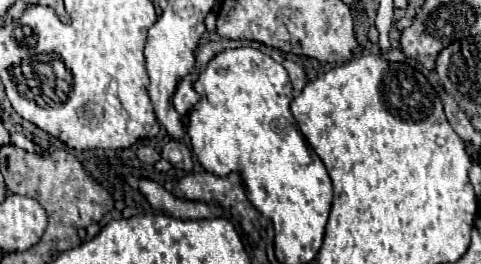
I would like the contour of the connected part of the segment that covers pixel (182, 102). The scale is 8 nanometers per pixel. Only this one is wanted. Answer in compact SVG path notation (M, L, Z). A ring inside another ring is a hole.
M186 76L186 78L178 84L176 94L174 94L174 98L172 98L172 104L174 104L176 112L182 114L182 116L200 100L200 94L196 94L196 90L194 90L192 84L194 84L192 78Z

